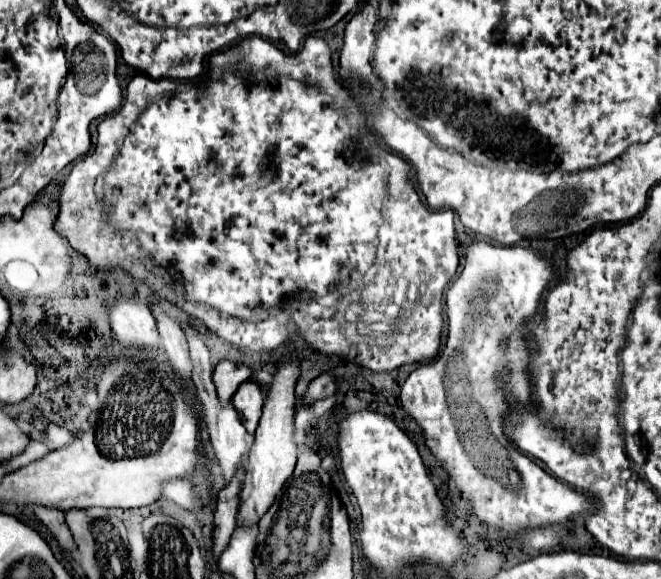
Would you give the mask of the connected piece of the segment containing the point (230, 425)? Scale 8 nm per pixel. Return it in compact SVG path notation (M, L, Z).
M183 325L183 331L185 331L185 337L189 341L189 351L191 351L191 361L193 361L193 377L191 379L197 387L197 399L201 401L201 407L203 407L203 415L205 415L205 423L207 423L207 429L209 429L211 445L215 449L215 455L217 455L219 465L223 469L225 481L229 481L233 477L235 469L243 467L243 461L245 461L245 455L247 455L247 445L245 445L245 433L247 431L243 429L235 407L231 403L223 405L217 397L217 389L215 389L215 383L213 383L213 365L209 361L209 349L203 343L203 337L191 325Z

